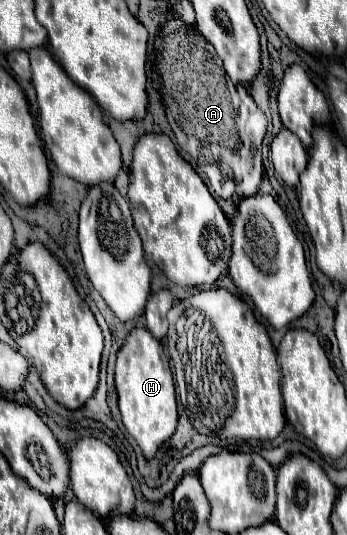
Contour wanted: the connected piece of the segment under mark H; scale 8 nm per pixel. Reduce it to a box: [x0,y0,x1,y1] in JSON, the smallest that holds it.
[116,327,178,459]

